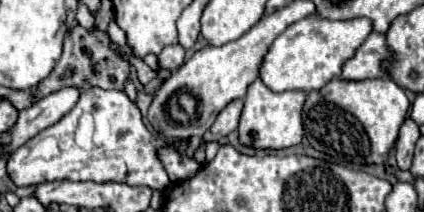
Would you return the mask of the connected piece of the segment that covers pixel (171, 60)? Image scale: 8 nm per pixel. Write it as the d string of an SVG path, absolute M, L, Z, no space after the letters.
M175 44L175 46L167 46L161 54L159 54L159 64L161 68L167 68L171 72L175 72L181 64L185 62L185 48Z

